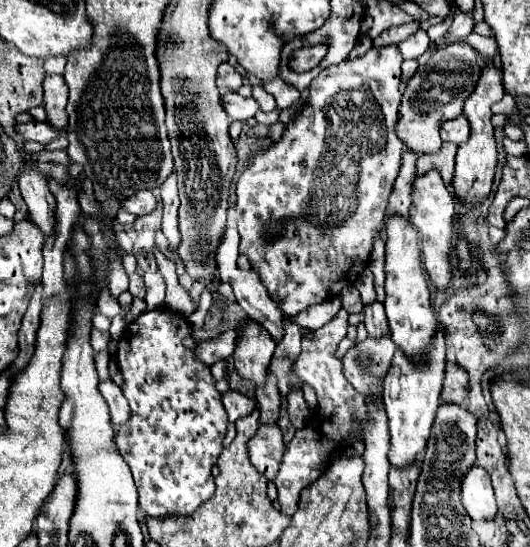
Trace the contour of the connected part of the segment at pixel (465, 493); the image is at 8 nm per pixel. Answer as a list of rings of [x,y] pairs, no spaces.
[[[475,465],[463,479],[461,499],[467,515],[475,521],[489,521],[497,515],[497,503],[491,487],[491,479],[483,467]]]

